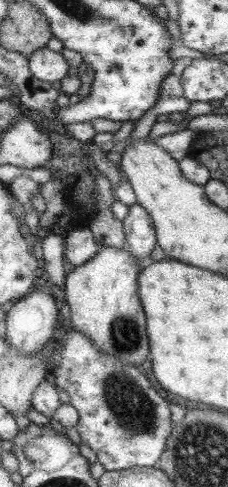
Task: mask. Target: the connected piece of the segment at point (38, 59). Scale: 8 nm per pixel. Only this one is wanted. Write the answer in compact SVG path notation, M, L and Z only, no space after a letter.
M46 47L34 51L27 60L30 75L48 84L63 79L69 69L60 52L52 52Z

